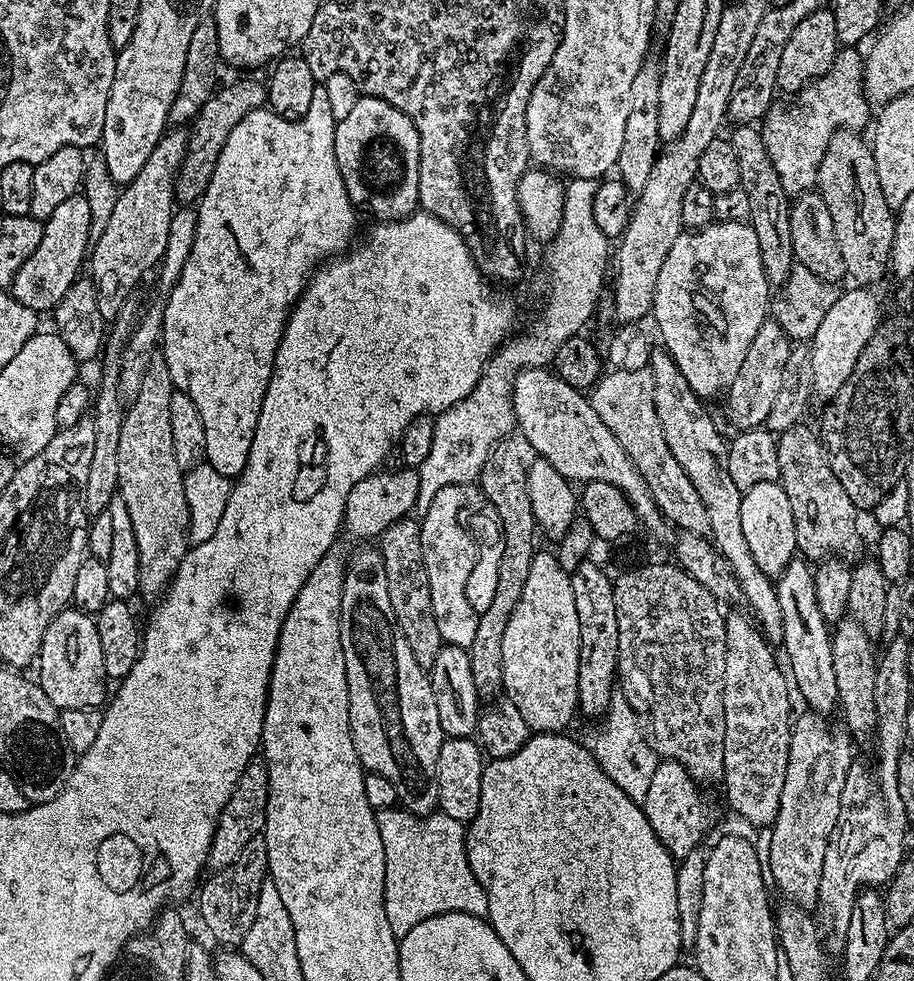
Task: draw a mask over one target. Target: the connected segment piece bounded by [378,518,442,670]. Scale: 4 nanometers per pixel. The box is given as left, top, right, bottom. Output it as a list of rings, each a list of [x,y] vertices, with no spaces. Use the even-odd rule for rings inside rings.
[[[405,518],[394,522],[378,538],[382,562],[386,566],[386,590],[390,590],[390,606],[396,615],[396,625],[406,638],[406,646],[414,650],[418,666],[431,670],[442,641],[438,622],[434,622],[434,602],[430,602],[430,578],[426,578],[426,562],[420,541],[420,520]]]

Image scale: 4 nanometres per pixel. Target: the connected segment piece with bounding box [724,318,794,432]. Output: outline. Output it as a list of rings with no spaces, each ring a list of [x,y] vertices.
[[[769,318],[758,326],[758,334],[754,334],[754,342],[750,342],[750,350],[746,350],[746,358],[742,358],[738,375],[734,377],[734,382],[730,382],[726,393],[728,401],[724,408],[728,411],[728,420],[733,424],[733,429],[749,432],[751,428],[764,425],[778,390],[782,390],[782,374],[793,351],[793,341],[789,340],[776,320]]]

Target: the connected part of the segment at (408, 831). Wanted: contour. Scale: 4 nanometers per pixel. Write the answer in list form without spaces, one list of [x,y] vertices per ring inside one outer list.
[[[403,806],[382,808],[376,813],[382,850],[386,850],[384,905],[386,920],[397,938],[410,934],[418,922],[438,914],[465,912],[487,917],[488,899],[470,870],[466,854],[465,821],[450,818],[439,810],[428,816],[416,816]]]

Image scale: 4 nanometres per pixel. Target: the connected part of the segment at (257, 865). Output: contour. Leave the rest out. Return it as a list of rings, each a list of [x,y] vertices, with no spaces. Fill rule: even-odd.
[[[259,835],[246,842],[242,854],[238,854],[238,858],[230,862],[230,866],[226,866],[220,872],[212,872],[199,885],[200,916],[211,936],[222,943],[220,945],[226,948],[243,945],[246,933],[254,922],[255,911],[258,910],[258,894],[262,894],[262,886],[267,879],[268,851],[263,835]]]

